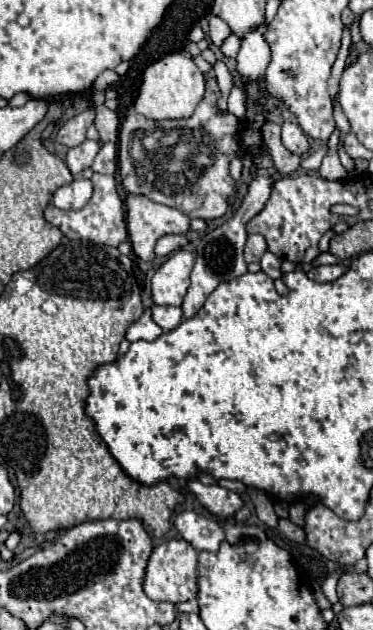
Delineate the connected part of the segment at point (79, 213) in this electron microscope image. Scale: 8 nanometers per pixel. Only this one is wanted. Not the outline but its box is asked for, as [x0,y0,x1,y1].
[45,172,127,246]

